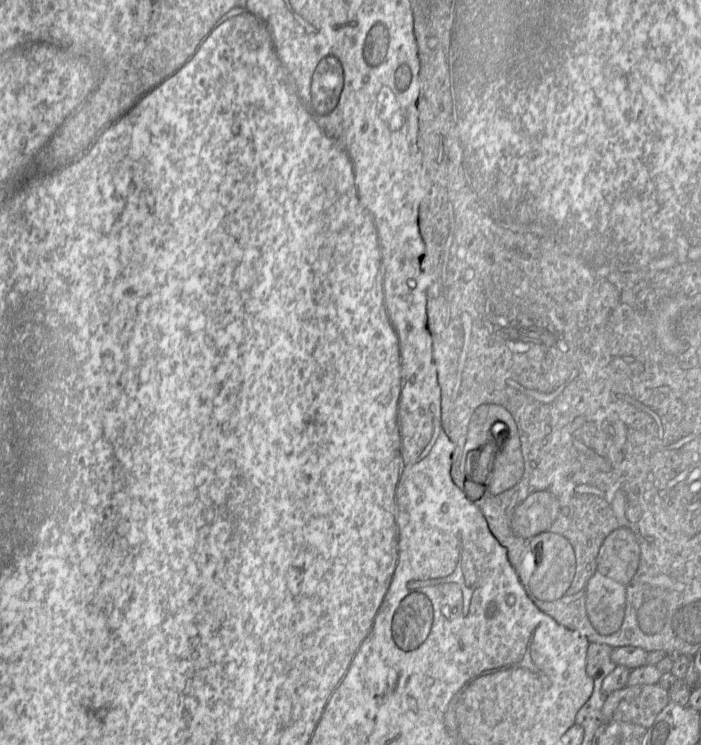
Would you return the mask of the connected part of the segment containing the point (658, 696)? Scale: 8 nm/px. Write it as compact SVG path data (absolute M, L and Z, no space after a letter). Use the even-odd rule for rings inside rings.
M659 683L626 686L606 696L604 724L630 722L648 729L669 701L669 691Z

